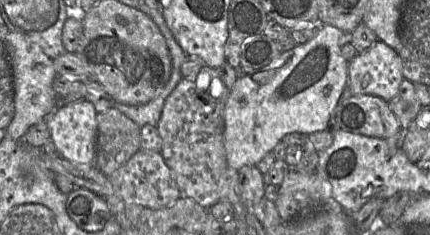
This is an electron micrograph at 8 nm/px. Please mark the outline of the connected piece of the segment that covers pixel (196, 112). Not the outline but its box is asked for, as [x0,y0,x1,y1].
[156,65,247,217]

